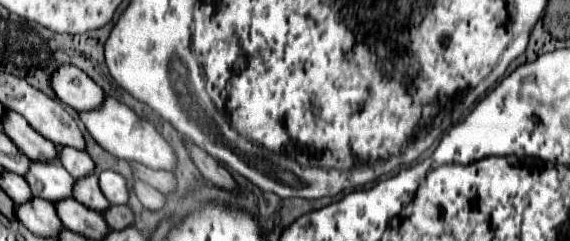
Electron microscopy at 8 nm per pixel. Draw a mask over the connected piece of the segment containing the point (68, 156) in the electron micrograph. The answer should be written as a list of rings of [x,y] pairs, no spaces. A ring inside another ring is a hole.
[[[62,147],[62,149],[60,149],[60,161],[62,161],[64,169],[66,169],[74,179],[88,177],[88,175],[92,175],[92,173],[96,171],[96,165],[94,165],[92,157],[90,157],[86,151]]]

